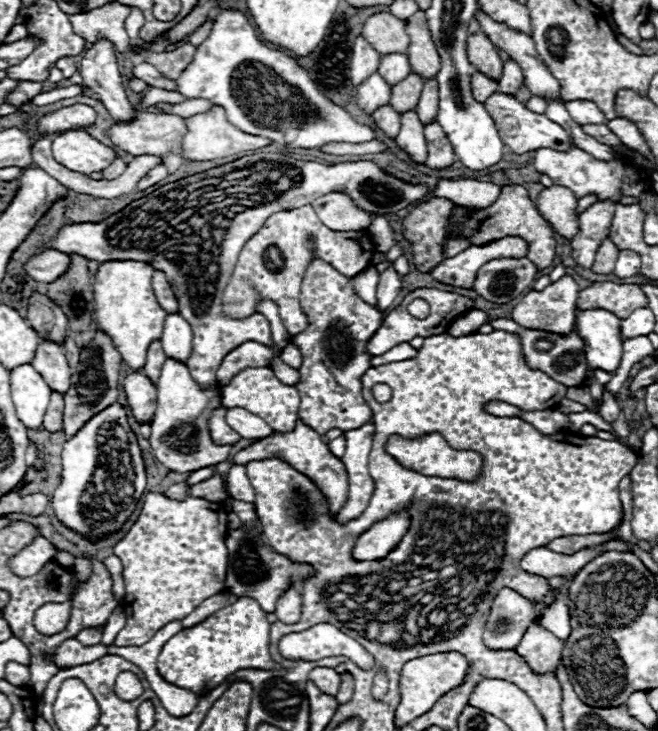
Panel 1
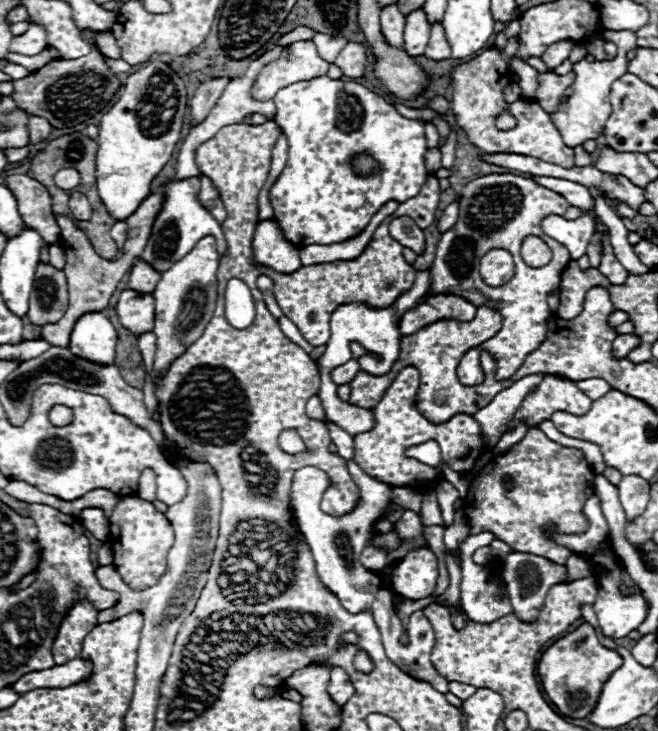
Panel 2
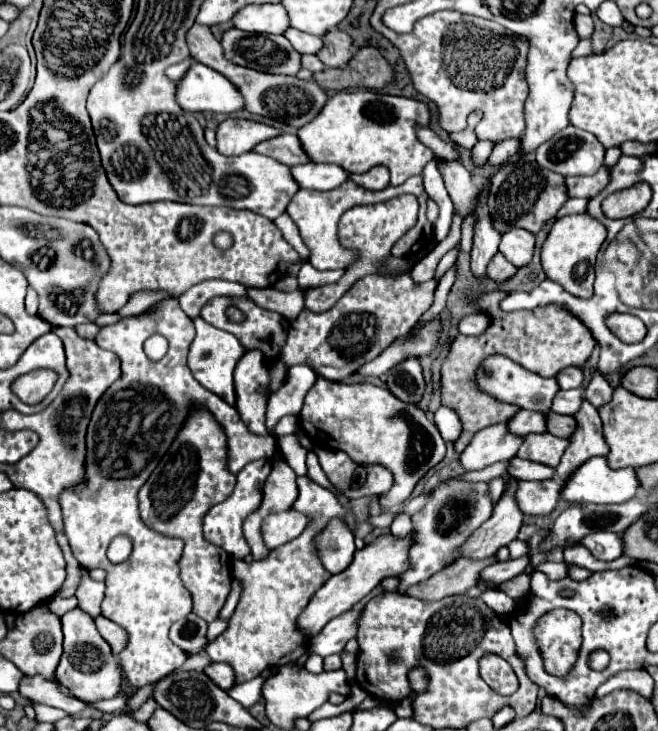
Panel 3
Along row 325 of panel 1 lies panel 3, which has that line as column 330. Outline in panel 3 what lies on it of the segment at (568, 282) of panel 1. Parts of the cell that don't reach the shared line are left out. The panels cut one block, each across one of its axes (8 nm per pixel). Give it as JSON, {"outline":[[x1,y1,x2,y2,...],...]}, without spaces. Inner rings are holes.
{"outline":[[332,518,332,522,328,522,328,526,316,536,316,556,330,574,338,574,348,568,354,550,354,536,340,518]]}

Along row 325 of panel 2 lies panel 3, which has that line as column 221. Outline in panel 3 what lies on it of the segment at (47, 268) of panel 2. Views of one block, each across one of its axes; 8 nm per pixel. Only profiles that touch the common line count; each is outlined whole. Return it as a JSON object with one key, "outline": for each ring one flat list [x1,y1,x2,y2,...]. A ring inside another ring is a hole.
{"outline":[[230,28,222,34,220,44,224,48,224,56,244,68,268,72,268,74,290,74,294,76,300,70,300,54,290,46,290,42,282,36,272,36,272,34,248,34,244,30]]}

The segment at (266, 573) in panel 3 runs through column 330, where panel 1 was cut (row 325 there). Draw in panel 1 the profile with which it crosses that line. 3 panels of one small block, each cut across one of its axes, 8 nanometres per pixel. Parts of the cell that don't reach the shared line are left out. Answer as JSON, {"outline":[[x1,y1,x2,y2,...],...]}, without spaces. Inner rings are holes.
{"outline":[[506,318,492,320,490,324,494,326,494,330,506,330,506,332,514,332,516,336,522,336,522,352,524,352,526,364,530,368,538,368,538,370,546,372,548,376,552,376,554,380,558,380,560,384,566,384,566,386,576,386,578,380,586,378,586,364,588,362,586,362,586,354,582,350,582,340,580,340,576,330,572,330,570,336,560,336,560,334,544,332,544,330,522,328,514,320,506,320]]}

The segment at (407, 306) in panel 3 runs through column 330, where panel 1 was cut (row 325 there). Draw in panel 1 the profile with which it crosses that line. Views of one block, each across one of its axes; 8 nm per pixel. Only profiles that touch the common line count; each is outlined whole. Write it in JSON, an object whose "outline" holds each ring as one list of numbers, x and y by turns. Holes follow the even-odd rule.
{"outline":[[314,258,304,274,300,306,308,316,308,328,290,338,302,354,300,382,296,384,300,392,298,416,318,434,332,428,348,432,370,422,372,410,362,396,362,376,372,366,366,344,380,328,384,314,356,296,352,278,338,274,320,258]]}

